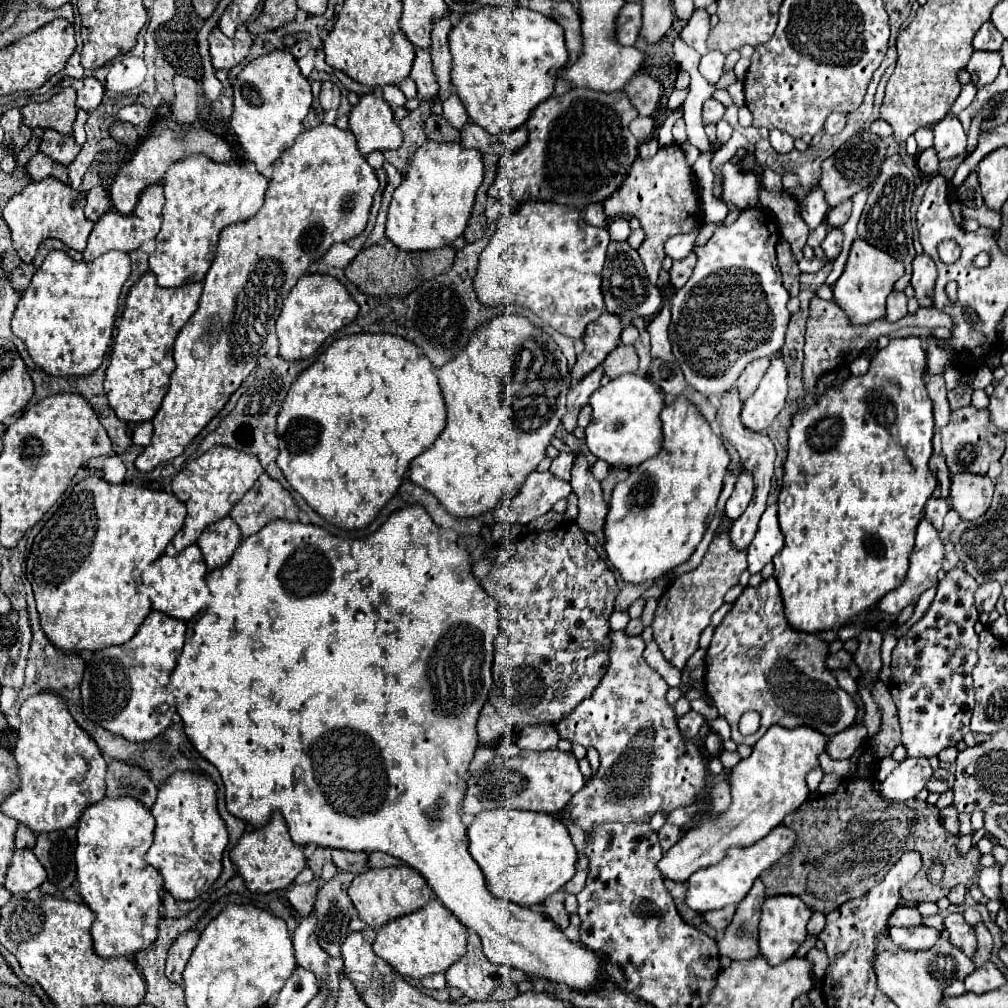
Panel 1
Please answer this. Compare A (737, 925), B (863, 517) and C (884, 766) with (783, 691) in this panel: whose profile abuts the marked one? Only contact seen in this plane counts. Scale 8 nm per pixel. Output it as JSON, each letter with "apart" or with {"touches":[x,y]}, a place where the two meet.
{"A":"apart","B":{"touches":[785,614]},"C":"apart"}

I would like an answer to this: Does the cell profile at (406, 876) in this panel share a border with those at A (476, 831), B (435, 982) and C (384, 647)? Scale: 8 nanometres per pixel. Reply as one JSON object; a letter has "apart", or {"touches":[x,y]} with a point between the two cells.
{"A":"apart","B":"apart","C":{"touches":[422,876]}}

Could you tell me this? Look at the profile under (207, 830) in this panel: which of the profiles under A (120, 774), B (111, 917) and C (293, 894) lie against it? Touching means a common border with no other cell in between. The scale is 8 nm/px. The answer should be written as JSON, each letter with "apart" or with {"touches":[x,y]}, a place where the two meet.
{"A":{"touches":[155,798]},"B":{"touches":[149,848]},"C":"apart"}

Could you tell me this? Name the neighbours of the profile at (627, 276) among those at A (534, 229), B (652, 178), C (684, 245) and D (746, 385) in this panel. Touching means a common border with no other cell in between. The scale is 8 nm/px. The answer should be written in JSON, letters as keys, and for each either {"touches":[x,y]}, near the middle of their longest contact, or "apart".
{"A":{"touches":[601,278]},"B":{"touches":[645,269]},"C":"apart","D":"apart"}

